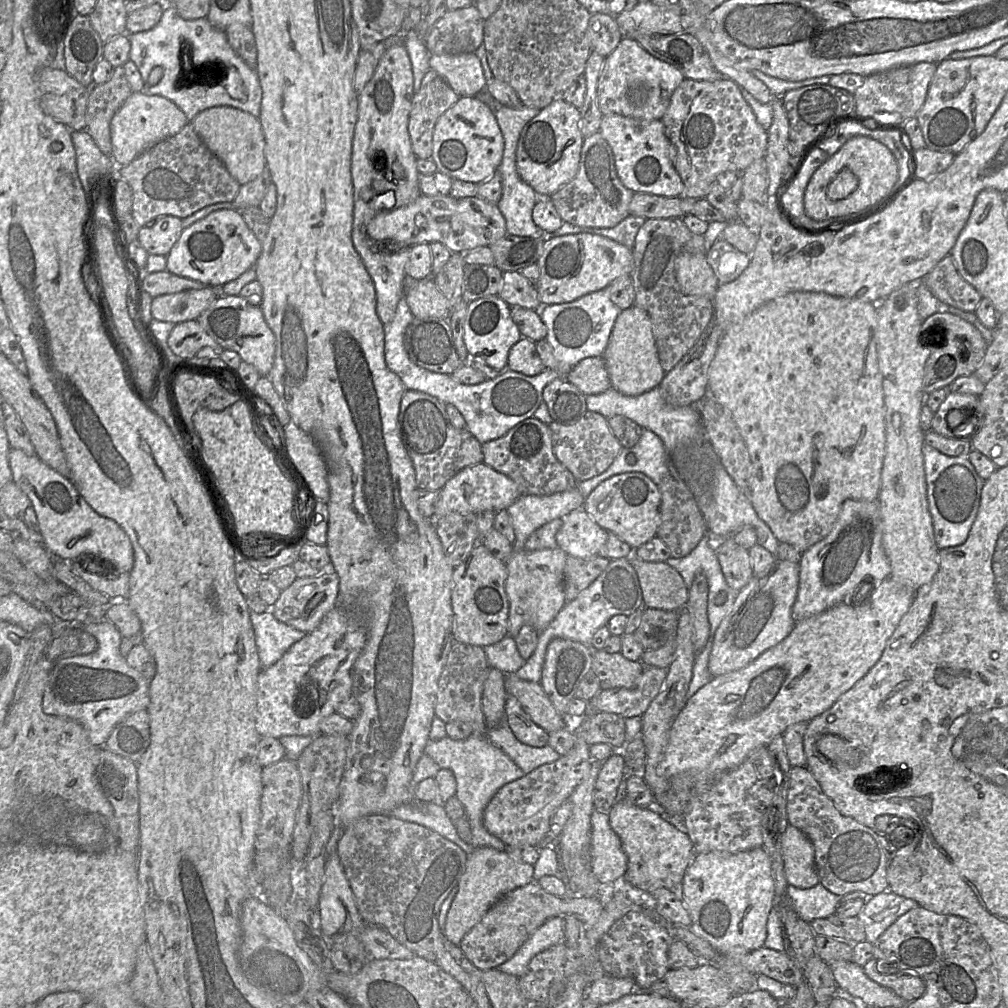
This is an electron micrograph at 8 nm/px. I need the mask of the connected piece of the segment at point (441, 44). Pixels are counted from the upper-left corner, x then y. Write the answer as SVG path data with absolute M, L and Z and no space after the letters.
M474 4L447 10L424 37L432 55L475 52L483 43L484 19Z

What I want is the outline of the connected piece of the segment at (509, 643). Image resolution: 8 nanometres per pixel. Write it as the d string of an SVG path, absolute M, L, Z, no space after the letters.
M506 635L499 642L483 647L487 662L491 668L507 673L515 673L525 663L521 657L514 637Z

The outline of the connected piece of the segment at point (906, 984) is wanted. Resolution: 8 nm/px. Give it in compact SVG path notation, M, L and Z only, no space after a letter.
M872 958L862 967L871 980L889 988L907 1003L924 994L925 982L919 975L914 973L883 974L878 969L878 961L878 959Z

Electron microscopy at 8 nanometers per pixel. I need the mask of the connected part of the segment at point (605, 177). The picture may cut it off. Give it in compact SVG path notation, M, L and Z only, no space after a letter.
M600 131L585 137L576 176L550 197L564 222L592 228L612 228L629 216L633 192L620 181L613 151Z

